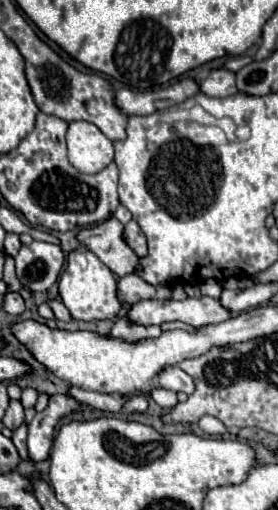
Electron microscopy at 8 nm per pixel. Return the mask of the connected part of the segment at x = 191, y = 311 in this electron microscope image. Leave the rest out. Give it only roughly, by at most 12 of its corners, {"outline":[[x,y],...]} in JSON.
{"outline":[[217,299],[139,301],[125,315],[133,325],[183,321],[191,327],[229,319]]}

